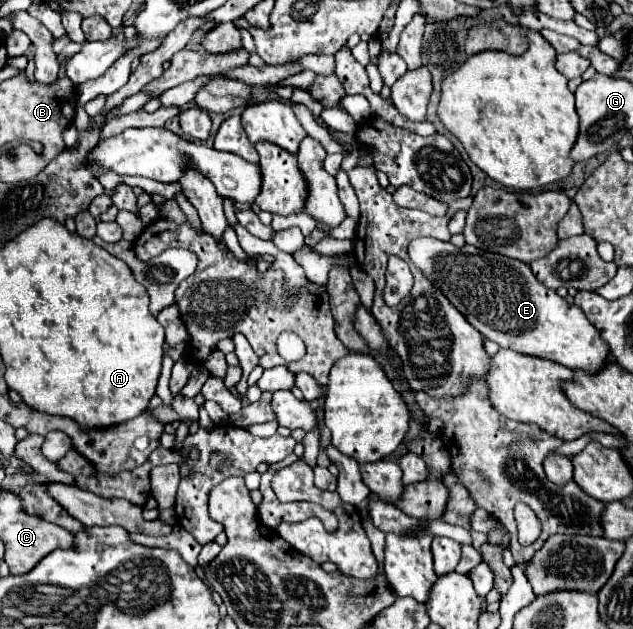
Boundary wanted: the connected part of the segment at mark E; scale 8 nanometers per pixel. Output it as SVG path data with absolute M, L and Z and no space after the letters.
M434 237L414 239L408 247L408 255L428 281L440 287L470 325L500 347L544 357L564 367L584 369L588 373L600 369L604 359L610 355L608 345L600 339L598 331L590 325L580 307L570 305L554 289L544 287L522 261L482 251L468 243L464 247L456 247L450 241Z

